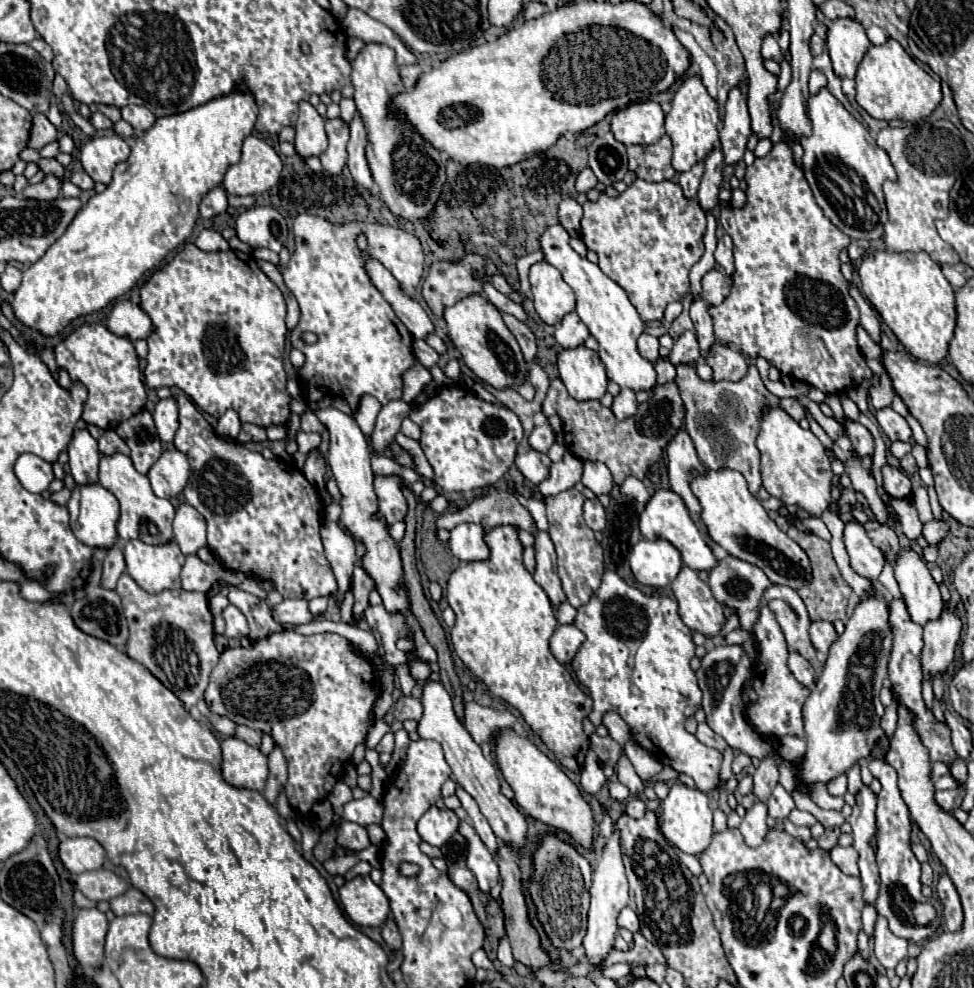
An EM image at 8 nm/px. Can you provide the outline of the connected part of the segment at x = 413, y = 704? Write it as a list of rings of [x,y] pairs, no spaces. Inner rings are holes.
[[[399,696],[399,700],[395,702],[395,712],[393,712],[393,718],[403,722],[403,720],[421,720],[423,716],[423,704],[415,698],[409,698],[409,696]]]

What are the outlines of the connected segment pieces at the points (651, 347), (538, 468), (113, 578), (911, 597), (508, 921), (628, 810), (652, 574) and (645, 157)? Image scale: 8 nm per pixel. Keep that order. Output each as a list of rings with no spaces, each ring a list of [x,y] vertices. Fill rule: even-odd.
[[[641,334],[637,340],[637,350],[645,360],[655,362],[659,358],[659,340],[649,334]]]
[[[529,450],[527,454],[519,454],[515,458],[515,462],[517,462],[517,468],[521,470],[521,474],[535,486],[539,486],[549,476],[551,460],[549,460],[547,454]]]
[[[115,544],[105,560],[103,560],[103,574],[101,574],[101,586],[107,590],[115,590],[115,584],[119,580],[119,576],[125,572],[125,560],[123,560],[123,552],[119,548],[119,544]]]
[[[901,548],[895,558],[895,578],[905,596],[905,606],[913,622],[925,626],[925,620],[933,620],[941,612],[939,586],[931,576],[927,562],[913,550]]]
[[[499,844],[497,864],[499,864],[499,870],[501,870],[501,884],[503,884],[503,888],[501,888],[501,910],[505,914],[505,932],[507,932],[507,938],[511,942],[515,960],[523,962],[523,964],[529,964],[533,968],[541,968],[545,964],[555,968],[555,964],[551,964],[549,956],[541,950],[537,930],[531,926],[531,922],[527,918],[527,904],[525,904],[525,898],[523,898],[523,892],[521,892],[521,872],[519,872],[519,866],[517,866],[517,854],[511,850],[511,846]]]
[[[629,798],[625,804],[625,814],[631,818],[641,818],[645,816],[645,800],[641,798]]]
[[[643,538],[633,546],[629,564],[631,564],[633,576],[641,584],[663,588],[677,578],[683,566],[683,560],[677,548],[673,548],[673,544],[669,544],[667,540]]]
[[[663,136],[659,142],[649,146],[627,146],[629,170],[637,178],[647,182],[663,182],[675,176],[671,166],[671,138]]]

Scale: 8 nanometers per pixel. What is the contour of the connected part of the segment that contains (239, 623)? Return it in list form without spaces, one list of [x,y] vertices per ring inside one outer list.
[[[229,604],[223,610],[223,618],[227,622],[227,630],[225,630],[227,638],[237,638],[237,640],[247,638],[249,626],[247,626],[247,620],[245,620],[245,616],[243,616],[243,612],[239,608],[235,608],[235,606]]]

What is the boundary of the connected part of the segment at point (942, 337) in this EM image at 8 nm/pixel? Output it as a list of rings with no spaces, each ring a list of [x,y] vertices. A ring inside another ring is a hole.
[[[875,250],[867,254],[859,266],[859,278],[861,278],[861,290],[865,298],[875,306],[875,310],[881,314],[883,322],[893,330],[893,334],[899,338],[899,342],[911,352],[917,360],[925,360],[929,364],[939,364],[947,356],[949,340],[953,338],[955,330],[955,296],[953,290],[943,276],[937,262],[931,260],[927,252],[889,252],[889,250]]]

